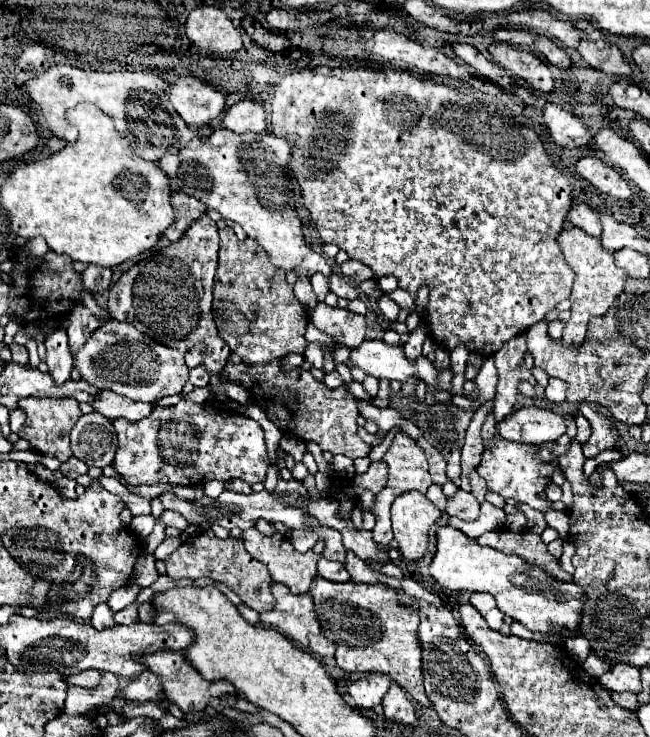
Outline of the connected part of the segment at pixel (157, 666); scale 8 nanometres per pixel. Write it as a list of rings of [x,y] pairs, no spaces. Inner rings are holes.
[[[161,650],[161,652],[155,652],[155,654],[149,654],[145,658],[145,666],[159,676],[161,680],[161,686],[163,686],[163,692],[167,694],[169,700],[173,700],[185,714],[189,712],[203,712],[209,704],[209,698],[217,696],[229,696],[229,694],[237,694],[235,686],[225,682],[225,680],[219,680],[219,682],[209,682],[205,680],[189,662],[187,662],[187,656],[185,652],[167,652],[167,650]]]

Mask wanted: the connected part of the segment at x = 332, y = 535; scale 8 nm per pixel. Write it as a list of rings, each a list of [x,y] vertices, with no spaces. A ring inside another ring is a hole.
[[[317,526],[315,532],[325,538],[323,556],[327,560],[337,560],[337,562],[345,564],[345,548],[343,548],[343,542],[341,542],[341,534],[333,528],[323,528],[323,526]]]

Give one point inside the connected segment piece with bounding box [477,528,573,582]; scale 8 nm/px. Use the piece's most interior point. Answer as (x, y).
(529, 546)

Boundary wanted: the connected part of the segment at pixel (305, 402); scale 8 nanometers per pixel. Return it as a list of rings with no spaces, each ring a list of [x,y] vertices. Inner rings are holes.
[[[235,352],[229,354],[227,364],[221,370],[219,378],[225,378],[233,384],[243,386],[253,396],[253,402],[257,402],[265,410],[267,418],[283,434],[295,434],[305,442],[307,440],[317,442],[321,450],[343,454],[343,456],[349,456],[351,460],[367,456],[371,452],[371,446],[365,444],[357,434],[359,410],[357,410],[355,398],[345,390],[345,386],[331,390],[323,382],[317,382],[311,376],[311,372],[305,372],[301,368],[283,372],[281,360],[251,366],[251,364],[245,364]]]

